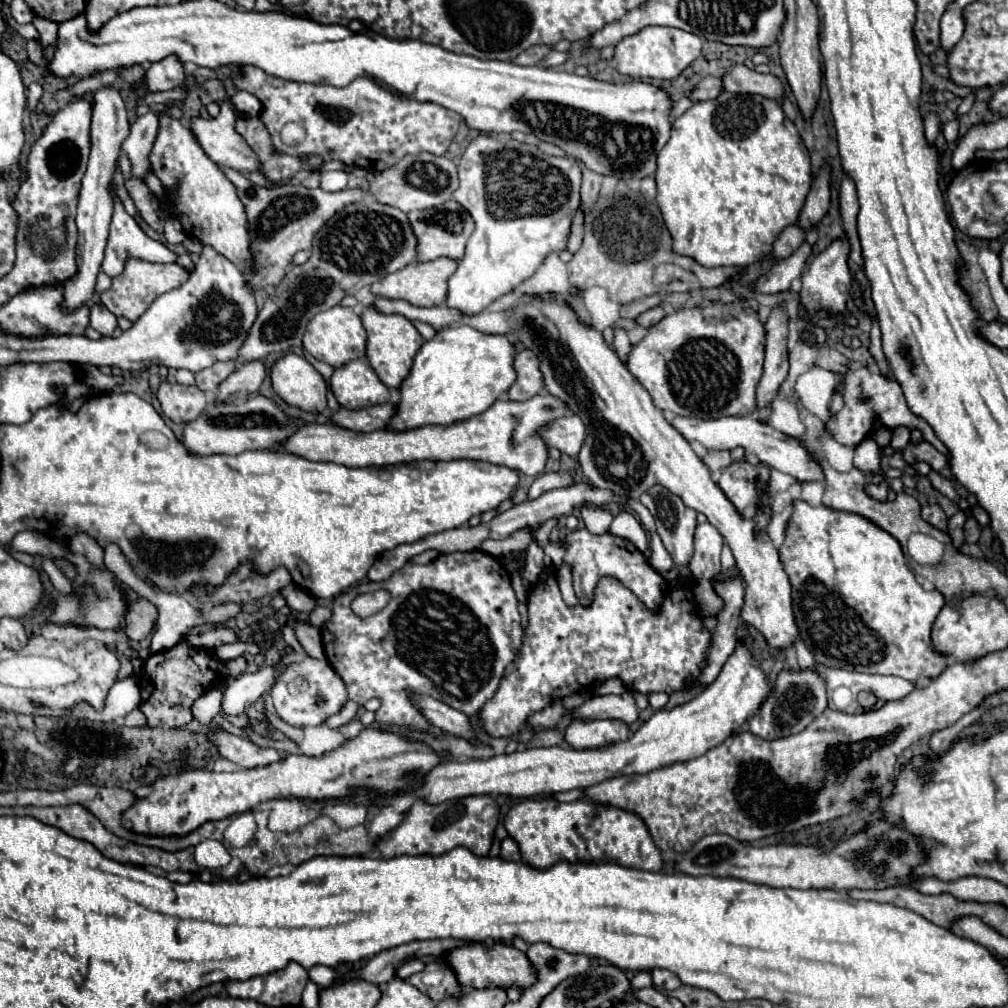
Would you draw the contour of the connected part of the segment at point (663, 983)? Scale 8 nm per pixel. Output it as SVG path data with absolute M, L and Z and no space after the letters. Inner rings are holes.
M654 969L652 977L654 977L654 987L658 987L658 989L670 991L670 989L678 989L682 985L682 981L672 971L666 971L666 969Z

